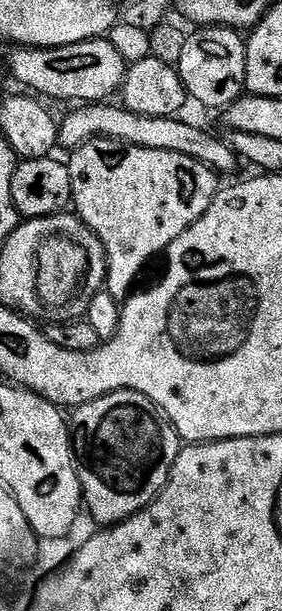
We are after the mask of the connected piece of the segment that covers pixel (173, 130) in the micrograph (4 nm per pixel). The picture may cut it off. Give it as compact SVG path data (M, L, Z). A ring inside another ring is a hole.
M82 104L66 119L61 119L58 127L58 141L64 147L77 148L88 144L97 138L111 138L117 142L127 142L130 146L140 148L156 148L160 152L180 152L180 156L192 156L192 160L200 160L208 169L225 176L234 165L239 165L240 159L234 149L221 137L209 134L190 122L185 122L185 117L153 118L140 116L136 112L127 110L121 104Z

